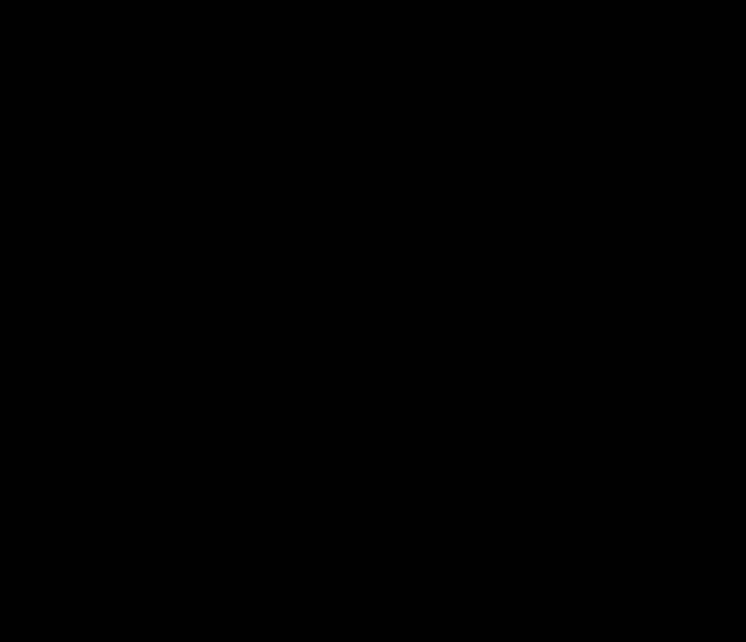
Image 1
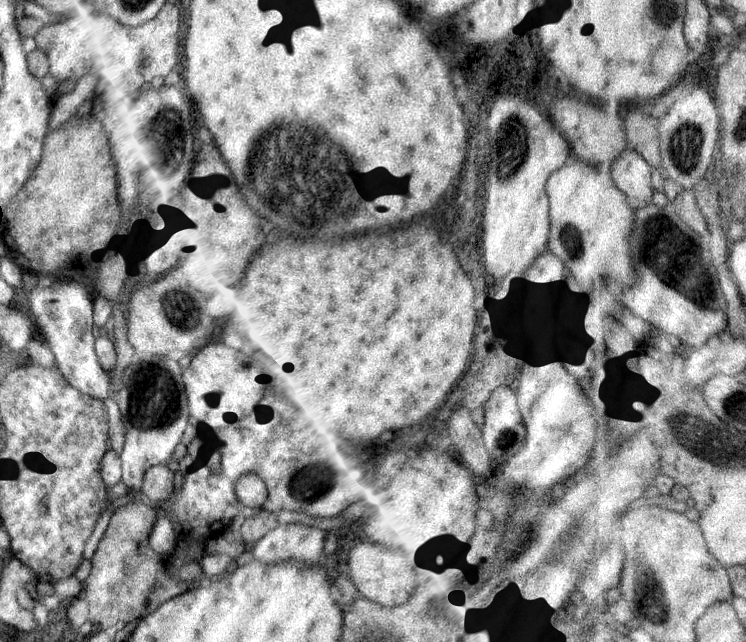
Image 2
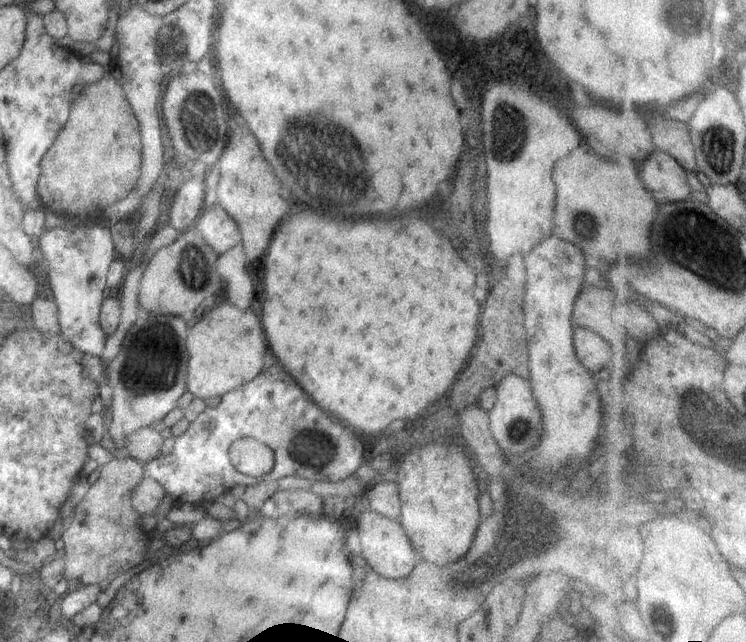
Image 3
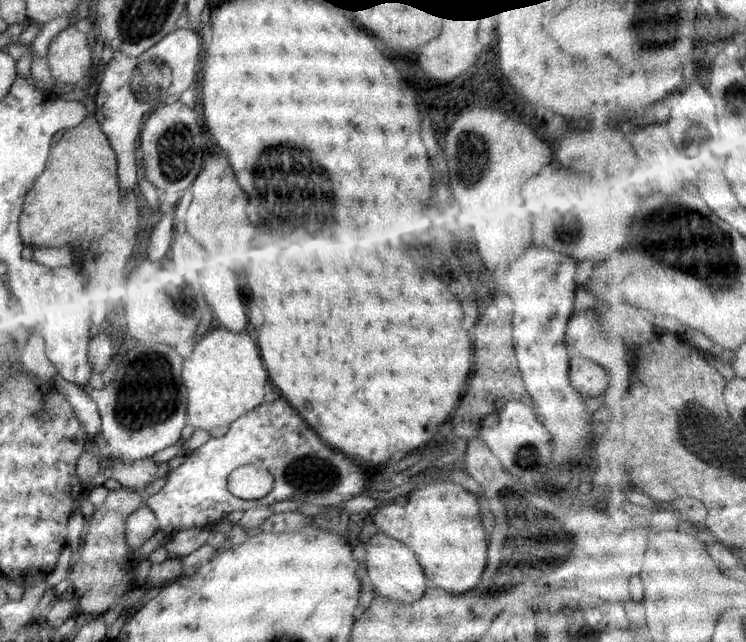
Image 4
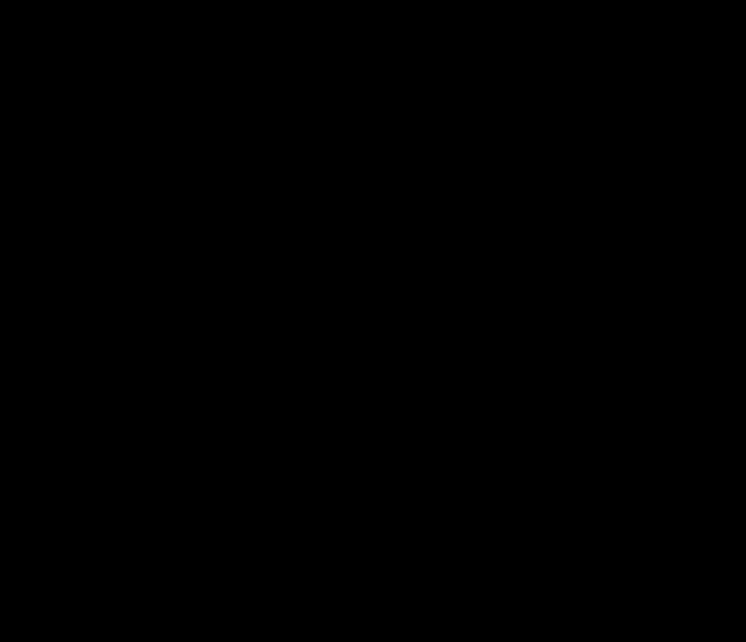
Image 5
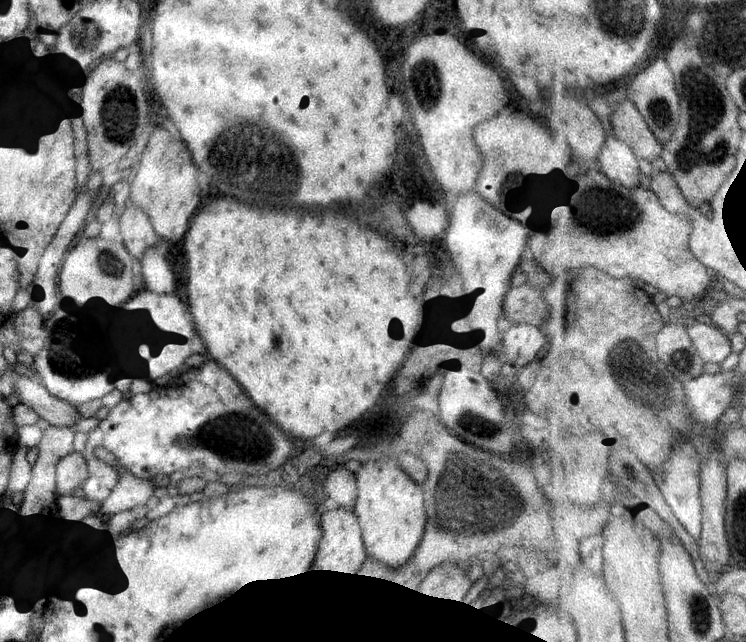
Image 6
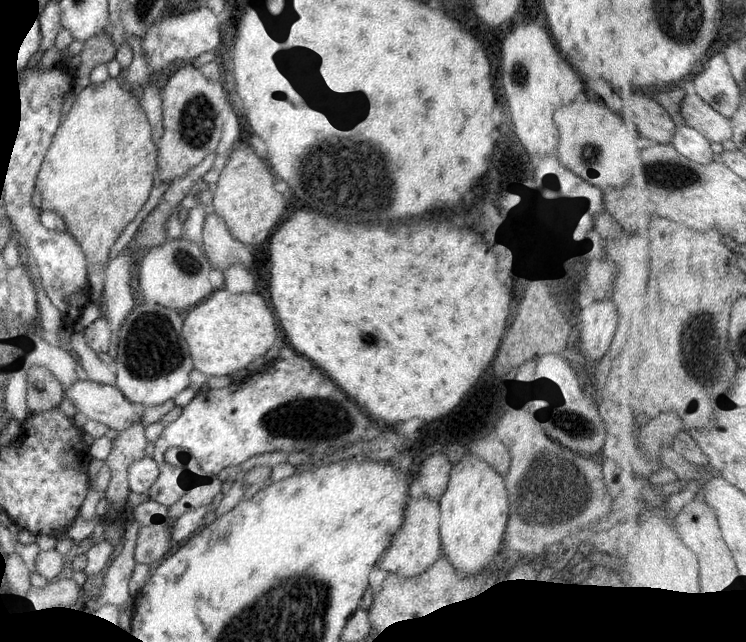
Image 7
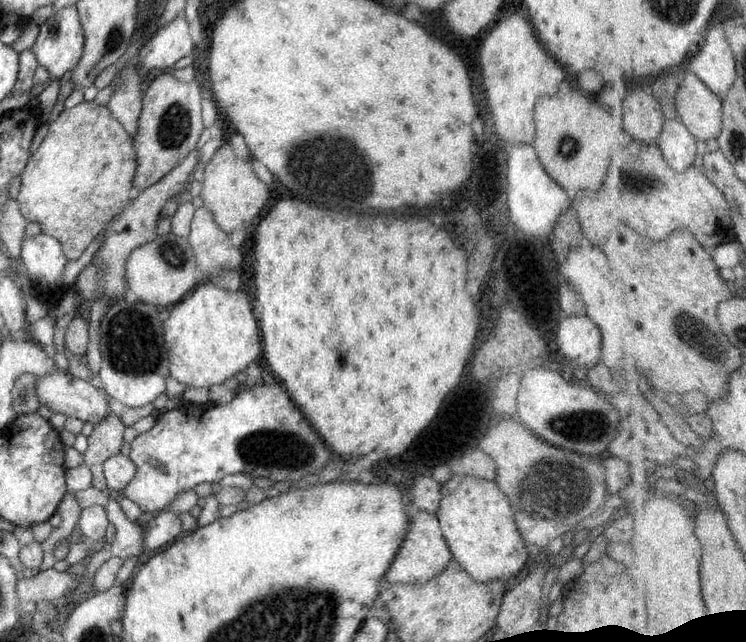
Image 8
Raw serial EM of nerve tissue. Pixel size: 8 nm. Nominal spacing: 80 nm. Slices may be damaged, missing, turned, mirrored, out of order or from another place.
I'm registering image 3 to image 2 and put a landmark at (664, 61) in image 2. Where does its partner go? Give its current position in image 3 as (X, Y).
(684, 60)

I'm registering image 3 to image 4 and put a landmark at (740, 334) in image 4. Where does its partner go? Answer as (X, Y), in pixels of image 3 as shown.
(741, 324)

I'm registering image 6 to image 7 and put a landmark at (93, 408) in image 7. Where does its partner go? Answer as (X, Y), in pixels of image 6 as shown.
(16, 395)

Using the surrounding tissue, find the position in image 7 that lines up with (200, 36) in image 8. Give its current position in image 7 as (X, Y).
(225, 34)

